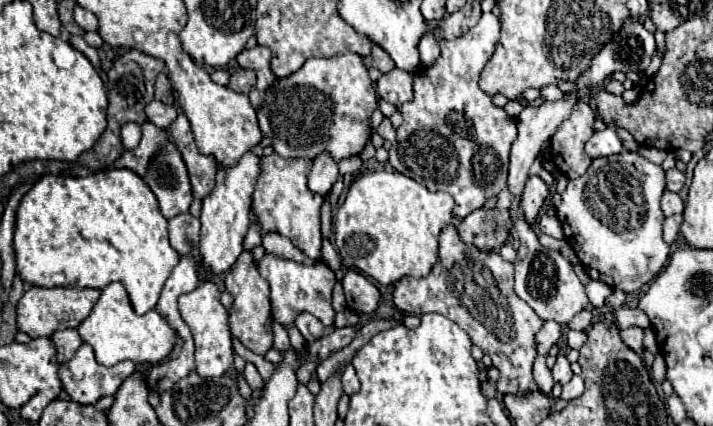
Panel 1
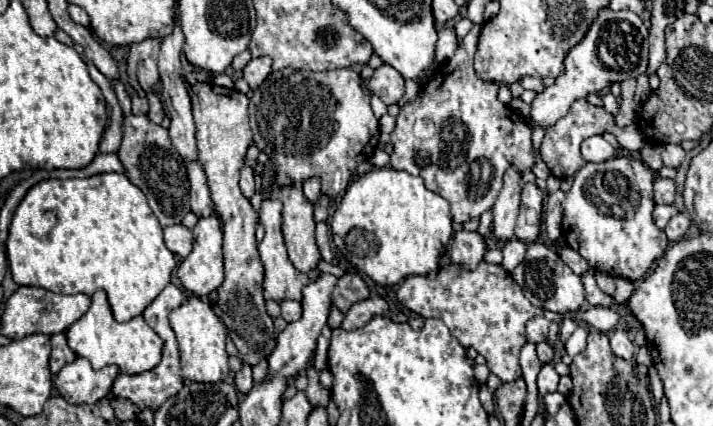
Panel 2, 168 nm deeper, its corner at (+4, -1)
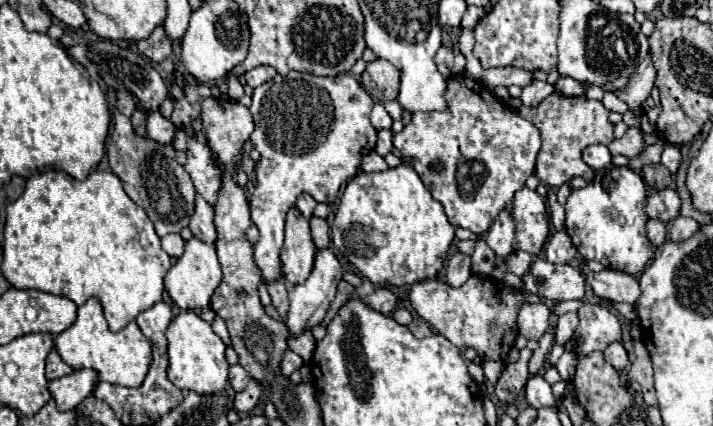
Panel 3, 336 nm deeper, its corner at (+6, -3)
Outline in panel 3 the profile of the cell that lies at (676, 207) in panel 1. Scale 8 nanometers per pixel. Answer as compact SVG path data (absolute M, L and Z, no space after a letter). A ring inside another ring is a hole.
M648 220L646 224L648 230L648 238L654 246L662 246L666 242L666 222L662 220Z

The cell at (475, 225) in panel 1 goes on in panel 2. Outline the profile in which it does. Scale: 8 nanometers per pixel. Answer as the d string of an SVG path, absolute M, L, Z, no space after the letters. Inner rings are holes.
M460 230L454 234L450 248L452 264L458 264L466 270L474 270L482 262L484 252L486 252L486 240L478 232Z

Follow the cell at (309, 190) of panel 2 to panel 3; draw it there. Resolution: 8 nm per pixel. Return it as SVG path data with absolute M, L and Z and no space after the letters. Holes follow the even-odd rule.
M300 194L298 200L296 200L296 208L298 208L306 218L312 216L314 206L316 206L316 200L314 200L310 194Z

